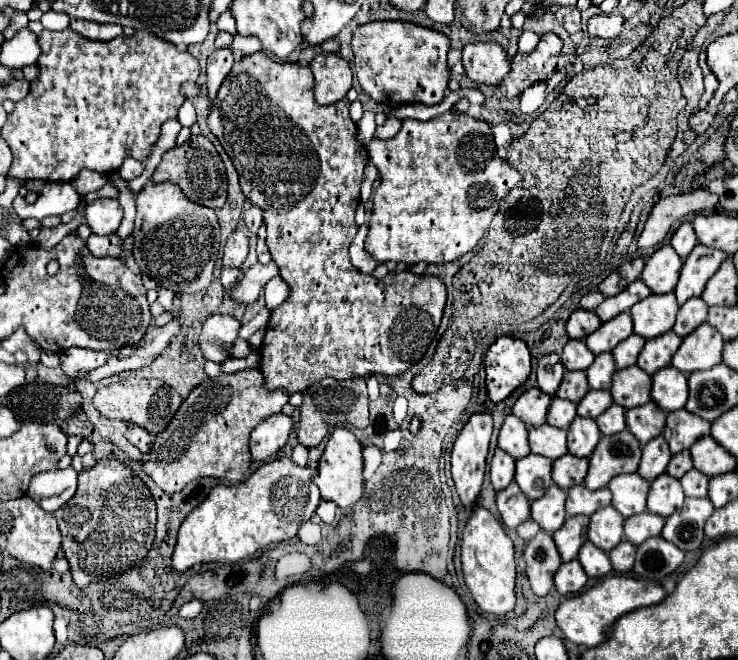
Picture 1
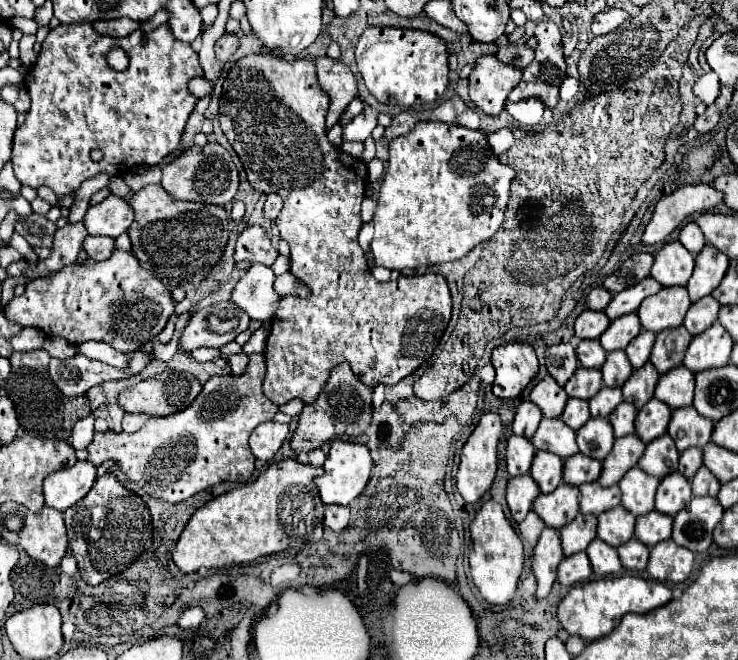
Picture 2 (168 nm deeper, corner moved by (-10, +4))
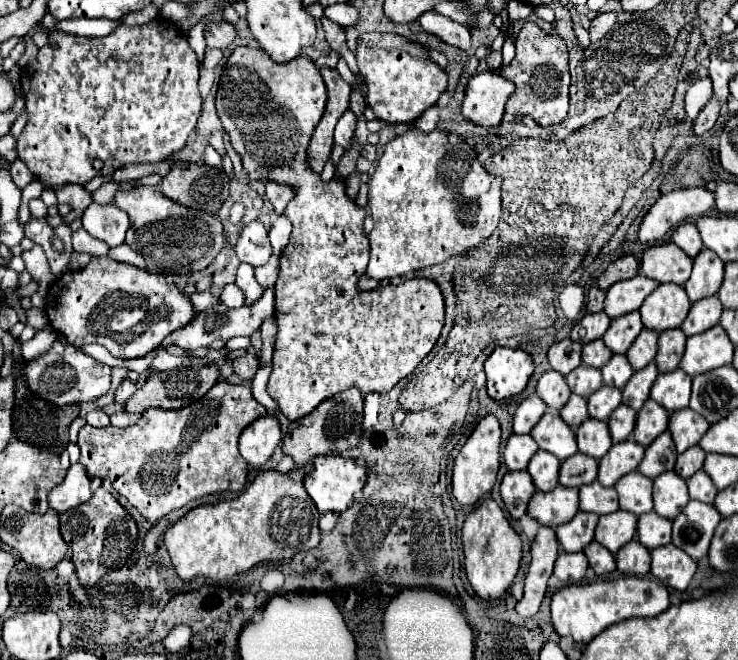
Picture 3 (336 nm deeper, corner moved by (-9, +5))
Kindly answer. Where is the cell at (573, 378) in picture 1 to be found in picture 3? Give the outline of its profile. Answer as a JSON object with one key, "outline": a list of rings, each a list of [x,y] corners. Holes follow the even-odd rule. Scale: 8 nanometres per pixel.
{"outline":[[[579,365],[573,373],[569,373],[567,377],[567,385],[573,393],[581,395],[581,397],[589,397],[593,395],[601,385],[603,385],[603,379],[601,379],[601,371],[595,369],[595,367],[589,367],[589,365]]]}

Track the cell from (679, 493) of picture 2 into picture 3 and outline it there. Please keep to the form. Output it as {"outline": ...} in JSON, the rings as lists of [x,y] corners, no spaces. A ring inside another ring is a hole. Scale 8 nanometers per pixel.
{"outline":[[[675,471],[661,473],[653,483],[653,511],[665,519],[675,519],[681,513],[685,503],[689,501],[685,479],[681,479]]]}

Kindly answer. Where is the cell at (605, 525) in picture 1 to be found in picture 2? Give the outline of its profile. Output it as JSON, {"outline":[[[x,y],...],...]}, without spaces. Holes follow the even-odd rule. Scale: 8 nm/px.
{"outline":[[[618,506],[598,516],[598,538],[604,540],[606,544],[618,548],[632,536],[634,536],[634,516],[626,508]]]}

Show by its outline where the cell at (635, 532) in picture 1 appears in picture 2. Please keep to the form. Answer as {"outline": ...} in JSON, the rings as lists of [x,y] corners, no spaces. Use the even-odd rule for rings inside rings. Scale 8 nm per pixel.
{"outline":[[[652,510],[652,512],[636,518],[634,536],[638,540],[642,540],[648,548],[652,548],[658,540],[670,538],[670,528],[672,528],[672,516]]]}

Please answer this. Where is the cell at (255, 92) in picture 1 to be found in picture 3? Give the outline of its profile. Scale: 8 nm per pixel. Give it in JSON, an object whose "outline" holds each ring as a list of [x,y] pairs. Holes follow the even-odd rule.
{"outline":[[[237,47],[231,57],[227,59],[225,67],[223,67],[223,75],[221,75],[221,81],[219,81],[219,91],[217,91],[217,115],[223,123],[223,129],[229,133],[229,139],[235,147],[235,151],[241,155],[243,159],[243,167],[247,171],[247,175],[251,179],[273,179],[277,183],[289,183],[297,195],[293,197],[293,201],[287,205],[285,209],[285,215],[291,219],[293,223],[293,231],[291,231],[291,239],[289,239],[289,245],[285,247],[283,251],[283,257],[287,261],[281,261],[281,269],[279,269],[279,279],[275,283],[275,319],[277,319],[277,341],[275,341],[275,351],[273,351],[273,373],[269,377],[269,383],[267,383],[267,393],[271,395],[271,399],[277,403],[279,411],[289,419],[289,421],[297,421],[301,417],[305,417],[307,413],[311,413],[319,403],[323,403],[325,399],[333,397],[335,393],[341,393],[341,391],[347,391],[351,387],[357,387],[363,395],[375,391],[375,393],[387,393],[391,391],[401,379],[405,379],[425,357],[427,353],[433,349],[433,345],[437,343],[437,337],[441,335],[441,329],[443,329],[443,319],[445,319],[445,303],[443,303],[443,295],[439,291],[439,287],[429,281],[429,279],[411,279],[411,281],[405,281],[401,285],[385,285],[385,287],[379,287],[375,291],[369,291],[369,293],[359,293],[357,291],[357,279],[365,273],[365,267],[367,267],[367,261],[369,261],[369,241],[367,237],[363,235],[363,219],[365,219],[365,209],[357,207],[345,193],[345,183],[343,181],[321,181],[319,175],[315,175],[313,171],[309,171],[307,167],[307,147],[309,147],[309,139],[325,111],[325,103],[327,103],[327,89],[325,89],[325,83],[323,83],[323,77],[317,69],[317,65],[305,57],[305,55],[299,55],[297,59],[289,61],[289,63],[273,63],[271,57],[263,51],[263,49],[251,49],[251,47]]]}

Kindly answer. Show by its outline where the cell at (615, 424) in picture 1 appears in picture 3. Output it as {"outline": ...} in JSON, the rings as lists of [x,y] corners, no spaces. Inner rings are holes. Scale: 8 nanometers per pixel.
{"outline":[[[621,405],[621,407],[617,407],[617,411],[613,411],[613,415],[607,421],[613,443],[621,443],[631,437],[633,427],[635,427],[635,419],[637,419],[637,413],[627,405]]]}

